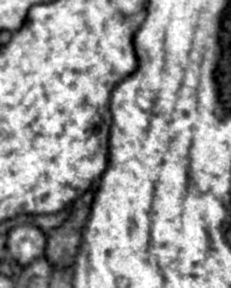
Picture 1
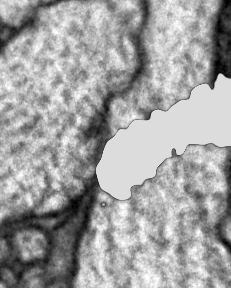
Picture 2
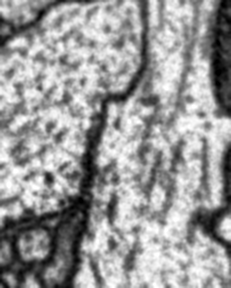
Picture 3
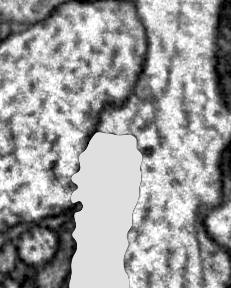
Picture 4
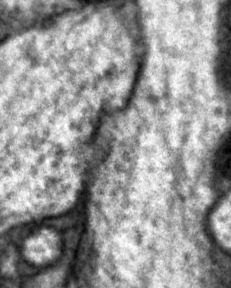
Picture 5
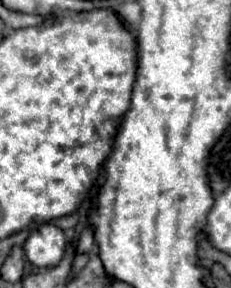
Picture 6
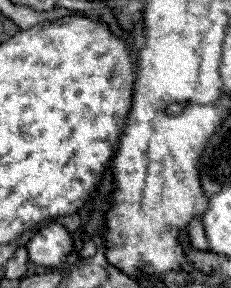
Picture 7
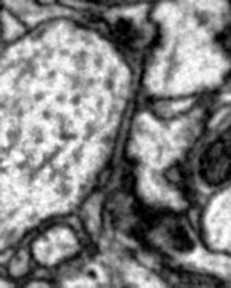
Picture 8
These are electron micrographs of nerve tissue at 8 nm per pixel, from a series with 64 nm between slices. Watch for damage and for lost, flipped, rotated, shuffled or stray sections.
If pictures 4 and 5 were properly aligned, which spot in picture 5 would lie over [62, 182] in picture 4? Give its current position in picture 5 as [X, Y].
[62, 182]

